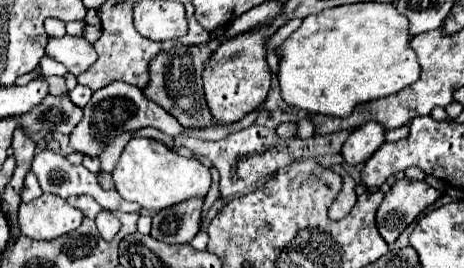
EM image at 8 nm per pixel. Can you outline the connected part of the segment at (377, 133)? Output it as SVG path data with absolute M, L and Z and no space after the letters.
M375 121L357 127L341 149L341 157L349 165L365 163L385 143L385 129Z

